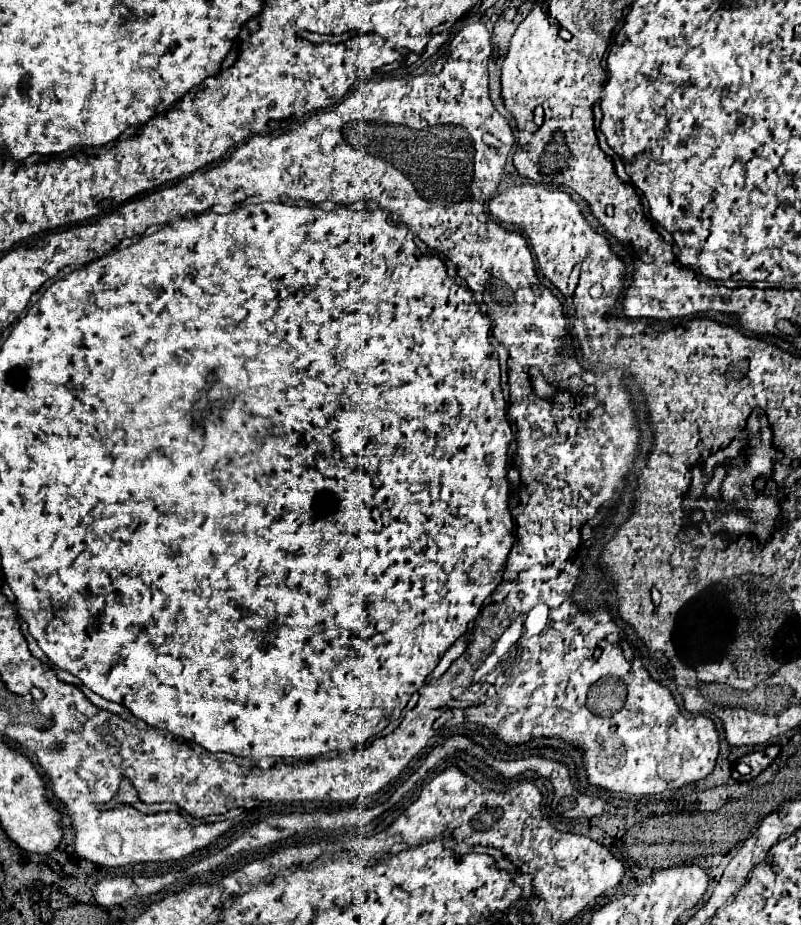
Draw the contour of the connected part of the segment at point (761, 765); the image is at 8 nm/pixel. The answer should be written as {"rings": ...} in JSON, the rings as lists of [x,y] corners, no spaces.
{"rings":[[[769,745],[763,751],[755,751],[755,753],[747,753],[741,757],[743,763],[747,763],[751,767],[749,775],[733,775],[737,781],[749,781],[753,777],[757,777],[763,769],[767,769],[771,765],[771,761],[779,755],[779,745]]]}

